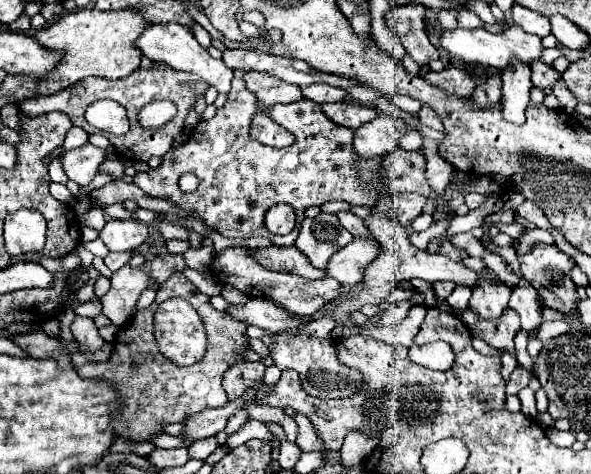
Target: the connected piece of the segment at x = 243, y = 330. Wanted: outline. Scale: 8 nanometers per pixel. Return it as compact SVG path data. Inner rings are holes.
M183 272L173 274L167 282L163 282L163 284L159 286L157 298L155 298L153 304L155 304L155 310L153 310L153 306L149 306L149 308L137 312L129 322L125 322L125 324L119 328L119 332L117 332L117 336L115 336L115 342L113 342L113 354L111 354L109 362L103 362L103 364L85 364L85 366L77 368L77 372L79 372L83 378L105 378L105 380L115 382L115 386L117 386L117 390L119 390L119 394L121 394L121 402L125 404L125 408L123 408L123 412L119 414L121 420L115 420L115 422L113 422L113 428L117 430L119 436L129 438L129 440L133 440L133 442L145 442L145 440L149 440L149 438L155 436L155 434L163 434L163 428L165 428L167 424L185 422L185 420L189 420L191 416L203 412L203 410L207 410L207 408L219 408L219 406L223 406L223 404L227 402L227 394L225 394L225 390L223 390L223 386L221 386L221 378L223 378L223 374L225 374L233 364L239 362L239 356L241 356L243 352L251 350L251 344L249 344L249 338L247 338L247 324L241 324L241 322L237 322L235 318L229 318L229 314L215 310L215 308L211 306L209 298L207 298L205 294L201 294L201 292L185 278ZM169 298L183 298L183 300L187 300L187 302L192 303L197 314L203 316L203 324L205 324L205 332L207 332L207 352L205 352L203 360L195 362L191 368L179 368L177 364L169 362L169 360L161 354L161 350L159 350L159 346L157 346L157 342L155 342L155 336L153 336L153 316L155 316L155 310L157 310L157 306L159 306L161 302L165 302L165 300L169 300Z

